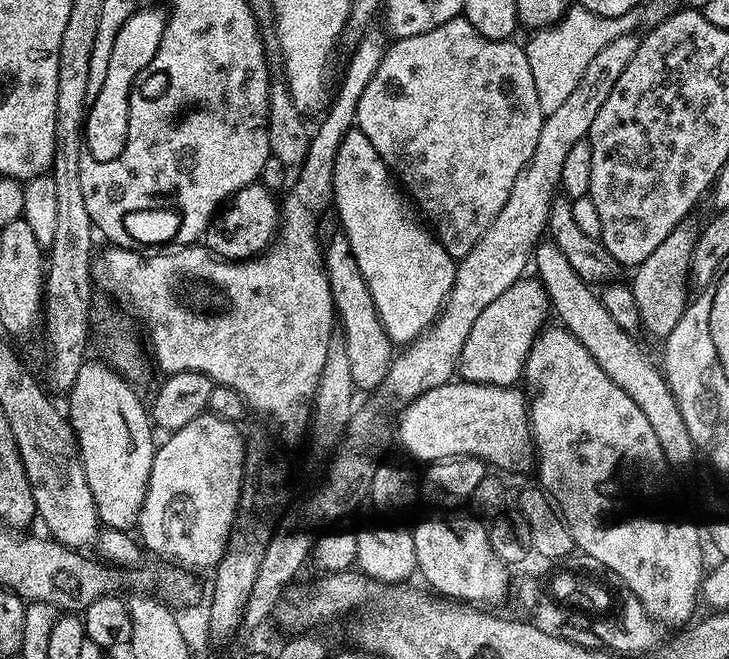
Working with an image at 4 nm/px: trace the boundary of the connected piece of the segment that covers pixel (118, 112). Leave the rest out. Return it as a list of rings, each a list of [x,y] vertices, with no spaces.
[[[146,6],[137,9],[115,35],[104,83],[85,113],[84,148],[90,160],[110,162],[124,151],[126,138],[129,137],[129,118],[134,114],[134,108],[130,106],[130,98],[132,92],[134,96],[136,78],[139,75],[141,77],[152,64],[158,46],[161,45],[166,24],[167,15],[162,10],[160,12]]]

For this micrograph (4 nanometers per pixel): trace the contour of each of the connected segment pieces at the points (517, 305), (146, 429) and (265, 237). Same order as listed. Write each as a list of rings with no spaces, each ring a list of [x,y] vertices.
[[[522,278],[510,286],[510,290],[502,290],[482,314],[470,326],[470,334],[466,334],[466,342],[462,342],[462,354],[458,365],[459,379],[469,384],[489,384],[511,388],[521,383],[524,375],[524,363],[532,352],[536,337],[545,327],[544,319],[550,316],[548,295],[539,280]]]
[[[85,359],[74,386],[66,394],[68,408],[66,415],[76,432],[76,441],[80,447],[80,457],[86,470],[86,482],[90,485],[90,494],[94,494],[94,506],[104,528],[117,528],[123,532],[135,529],[140,523],[140,511],[146,502],[146,490],[150,482],[150,470],[156,457],[158,440],[152,437],[154,425],[149,409],[140,401],[140,396],[127,384],[125,377],[112,367],[111,363]]]
[[[257,182],[246,185],[228,197],[208,226],[207,247],[217,257],[228,262],[251,260],[261,255],[275,241],[280,226],[278,200],[272,196],[275,196],[273,189],[265,188],[263,183]]]

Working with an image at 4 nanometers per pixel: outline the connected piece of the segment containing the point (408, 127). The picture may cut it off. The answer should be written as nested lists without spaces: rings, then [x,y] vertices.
[[[462,14],[455,16],[450,18],[450,22],[442,22],[442,26],[434,26],[434,30],[426,30],[426,34],[414,34],[410,38],[401,40],[393,39],[382,58],[382,66],[378,66],[374,78],[370,78],[370,86],[362,90],[362,98],[358,101],[355,127],[360,128],[362,134],[366,134],[366,138],[370,138],[374,150],[378,150],[388,171],[399,181],[403,191],[413,201],[416,199],[420,203],[419,211],[429,212],[427,223],[431,231],[446,250],[446,254],[450,254],[457,262],[466,254],[470,254],[470,250],[474,250],[474,246],[480,241],[490,222],[494,222],[498,210],[506,206],[510,186],[514,186],[514,178],[518,178],[525,162],[534,154],[534,146],[538,146],[538,134],[542,134],[542,122],[546,113],[542,110],[542,106],[538,106],[538,89],[534,86],[534,74],[530,71],[530,62],[524,53],[524,44],[516,43],[515,39],[482,38],[482,34],[478,34],[478,30],[470,26],[465,16]]]

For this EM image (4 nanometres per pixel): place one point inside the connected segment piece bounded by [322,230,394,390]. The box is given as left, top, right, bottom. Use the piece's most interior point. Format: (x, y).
(370, 350)

